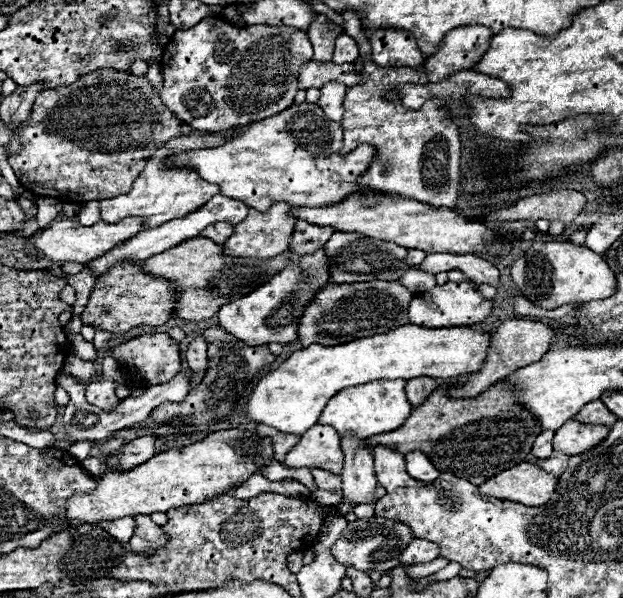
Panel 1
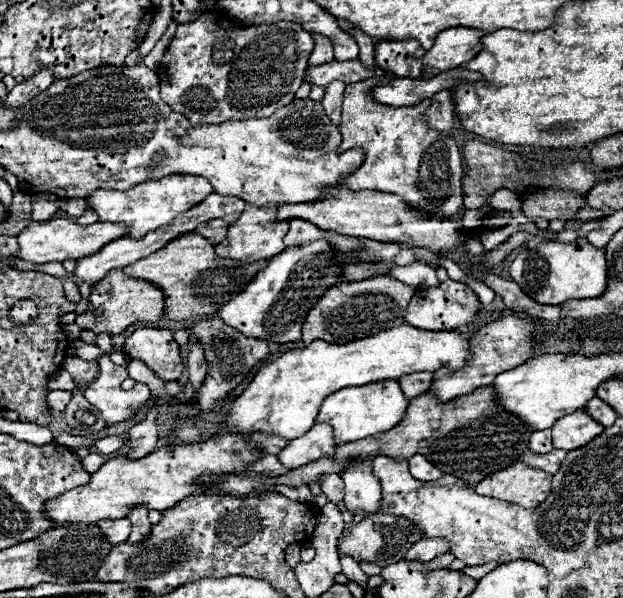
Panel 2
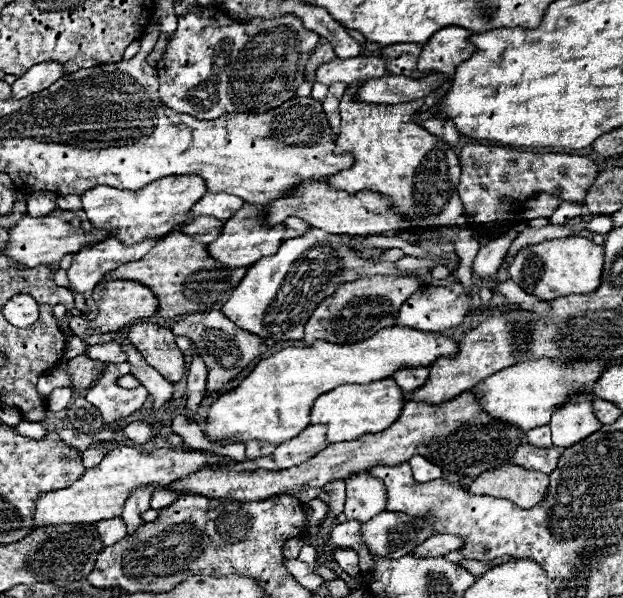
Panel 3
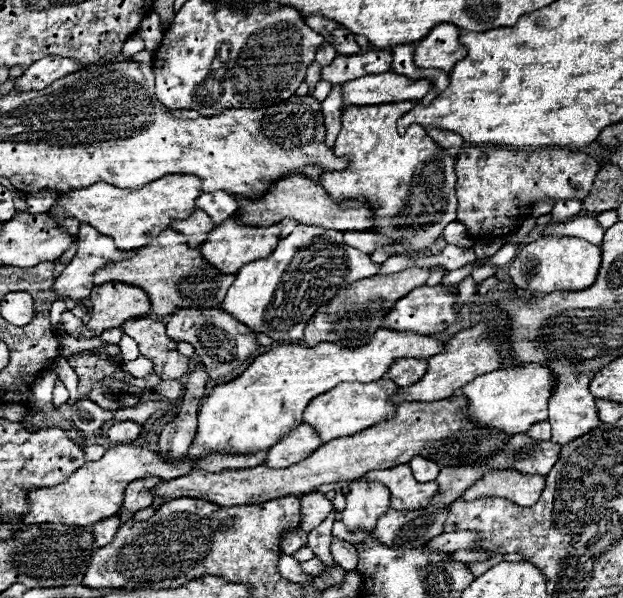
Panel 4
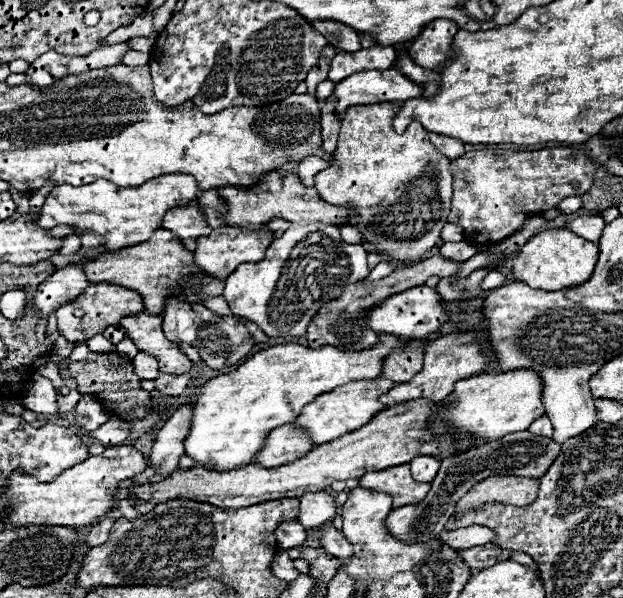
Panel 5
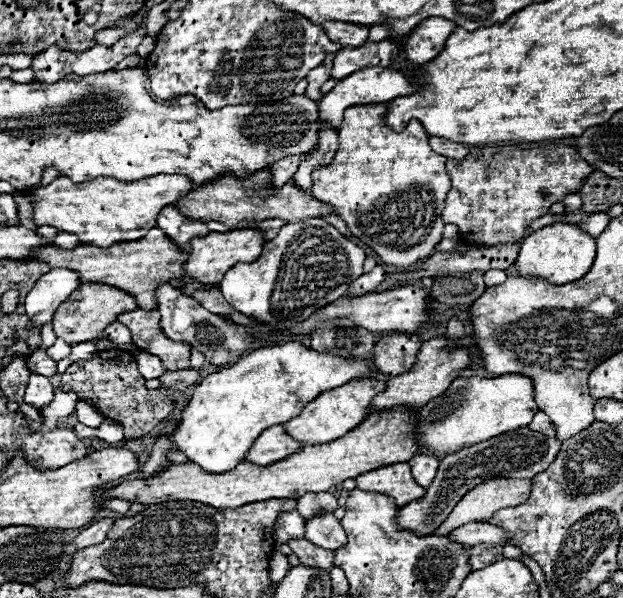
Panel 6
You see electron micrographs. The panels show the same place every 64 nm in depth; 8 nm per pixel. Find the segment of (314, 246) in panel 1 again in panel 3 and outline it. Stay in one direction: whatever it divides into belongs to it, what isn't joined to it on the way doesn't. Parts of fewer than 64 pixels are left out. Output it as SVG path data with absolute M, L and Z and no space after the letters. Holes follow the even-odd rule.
M288 218L288 220L284 220L284 226L286 226L284 238L300 236L300 234L304 234L304 232L310 228L310 224L306 224L306 222L300 220L300 218Z

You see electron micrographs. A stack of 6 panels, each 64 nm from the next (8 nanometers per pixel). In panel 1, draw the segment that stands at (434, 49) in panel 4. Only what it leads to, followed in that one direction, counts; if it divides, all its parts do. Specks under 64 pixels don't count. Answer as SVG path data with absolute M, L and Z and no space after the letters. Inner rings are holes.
M464 26L448 32L438 50L424 60L428 82L444 80L456 70L470 70L488 50L494 32L484 26Z

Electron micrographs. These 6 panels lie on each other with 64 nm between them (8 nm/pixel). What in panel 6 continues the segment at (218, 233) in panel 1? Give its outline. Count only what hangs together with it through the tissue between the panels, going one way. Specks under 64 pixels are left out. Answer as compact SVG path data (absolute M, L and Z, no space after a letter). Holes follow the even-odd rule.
M168 206L164 208L160 214L158 214L158 220L156 220L158 228L176 244L176 246L182 246L182 244L188 244L192 238L202 238L206 236L210 230L204 222L198 222L198 220L192 220L192 218L186 218L182 216L174 206Z

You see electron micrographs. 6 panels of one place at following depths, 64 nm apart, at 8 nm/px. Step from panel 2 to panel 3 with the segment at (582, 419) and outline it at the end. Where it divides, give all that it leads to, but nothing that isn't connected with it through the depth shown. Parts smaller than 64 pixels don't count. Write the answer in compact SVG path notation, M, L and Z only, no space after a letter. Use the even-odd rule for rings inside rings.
M576 394L566 404L554 408L550 420L554 446L568 448L602 426L592 412L592 400L592 394Z

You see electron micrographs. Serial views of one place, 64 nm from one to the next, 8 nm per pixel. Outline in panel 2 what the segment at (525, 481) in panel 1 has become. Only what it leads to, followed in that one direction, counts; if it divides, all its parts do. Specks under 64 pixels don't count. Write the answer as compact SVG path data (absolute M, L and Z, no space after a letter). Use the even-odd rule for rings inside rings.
M516 462L480 480L480 484L474 486L474 492L490 498L500 498L524 508L536 508L546 500L550 482L552 476L548 472L540 472Z

